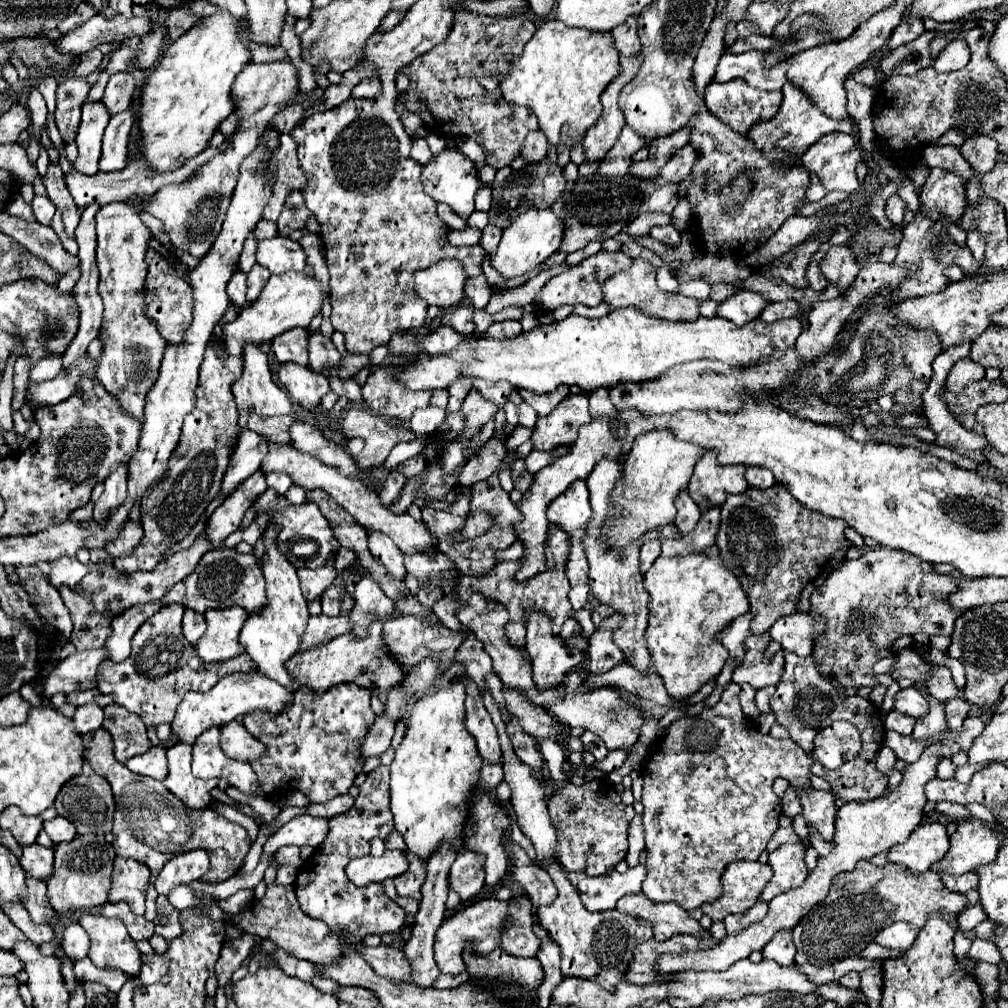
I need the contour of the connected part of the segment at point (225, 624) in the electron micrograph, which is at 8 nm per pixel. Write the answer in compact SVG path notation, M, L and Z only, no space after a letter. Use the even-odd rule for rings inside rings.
M244 608L208 610L204 616L208 630L196 644L196 652L204 662L222 662L244 652L244 646L238 642L238 634L248 618Z

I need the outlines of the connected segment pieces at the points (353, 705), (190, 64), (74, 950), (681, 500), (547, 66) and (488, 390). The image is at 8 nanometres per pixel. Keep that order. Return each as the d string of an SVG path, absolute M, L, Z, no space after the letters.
M338 684L332 686L322 696L316 696L310 690L300 690L294 694L292 704L280 712L280 714L268 714L268 712L252 712L244 718L244 726L252 736L256 736L268 752L260 756L260 760L252 760L250 766L256 772L256 780L260 784L260 796L270 794L284 794L290 790L302 792L310 802L324 802L332 796L346 794L350 786L354 784L356 776L362 772L364 758L362 758L362 742L374 724L374 712L370 708L370 696L366 688L360 688L358 684Z
M220 10L214 16L200 20L192 26L186 34L182 34L176 42L172 42L160 64L148 76L142 94L140 94L140 110L138 110L138 126L140 126L140 142L138 148L142 156L148 160L150 168L156 172L170 172L186 164L188 158L200 154L208 148L212 134L216 132L218 124L228 118L234 110L234 102L230 96L230 86L240 70L250 62L250 50L240 42L242 34L250 34L246 30L246 20L232 18L226 10Z
M72 922L66 926L64 936L62 936L62 946L64 952L72 958L72 960L82 960L88 954L90 948L90 938L84 932L84 928L78 922Z
M684 488L684 492L680 492L680 496L676 496L674 504L676 504L676 508L678 508L678 514L676 514L674 524L684 528L682 534L692 532L692 528L696 528L696 524L698 524L698 520L700 520L700 510L698 510L698 506L694 504L694 500L688 496L686 488Z
M546 20L526 44L524 54L520 58L508 56L508 60L512 70L500 86L502 94L508 102L526 106L536 114L550 146L560 144L562 126L570 128L570 140L566 140L568 148L584 138L586 130L602 114L600 94L620 74L618 52L610 32L568 28L560 20Z
M474 380L472 388L476 388L480 394L484 394L484 400L492 400L498 408L502 408L508 400L508 394L514 390L508 382L486 382L486 380Z

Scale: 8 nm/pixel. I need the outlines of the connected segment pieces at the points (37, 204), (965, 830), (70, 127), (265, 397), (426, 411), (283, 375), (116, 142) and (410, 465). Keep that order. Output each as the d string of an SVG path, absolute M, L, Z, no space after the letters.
M34 196L34 200L32 200L30 206L32 206L34 216L36 216L36 220L40 224L48 226L52 222L52 216L54 216L56 208L54 208L54 204L52 204L52 200L48 196Z
M976 818L960 822L958 830L952 834L950 850L932 866L932 870L944 874L974 872L980 864L988 864L996 858L998 846L1000 836L988 824Z
M68 76L56 90L56 124L66 142L76 136L82 104L88 96L88 90L90 84L86 82L86 78L74 76Z
M254 344L246 346L246 350L244 350L244 372L242 372L242 376L234 382L232 394L234 394L234 400L236 400L238 412L240 412L240 416L238 416L240 430L246 428L248 412L250 412L250 410L256 410L256 414L258 414L258 416L264 416L264 418L266 418L266 416L288 414L288 416L292 416L294 420L300 420L298 414L296 414L296 410L294 410L294 404L292 404L290 398L288 398L288 394L274 384L272 374L270 374L270 368L268 368L266 354L260 352L260 348L254 346Z
M426 406L426 408L416 410L416 412L412 414L408 426L410 426L410 430L412 430L416 436L428 436L440 426L444 414L446 414L446 412L442 412L442 410L438 410L438 408Z
M292 362L282 364L278 380L288 390L292 402L308 412L316 410L320 406L322 396L330 392L330 384L324 374L312 372L310 368Z
M134 106L110 118L110 124L104 132L100 172L122 170L128 160L128 136L134 126Z
M422 452L422 454L418 454L418 456L414 456L414 458L406 460L406 462L402 462L400 470L404 472L406 478L410 478L410 476L420 474L424 470L424 466L426 466L426 452Z

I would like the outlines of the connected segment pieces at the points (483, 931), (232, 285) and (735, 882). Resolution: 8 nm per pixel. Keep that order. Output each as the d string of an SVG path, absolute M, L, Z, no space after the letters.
M480 900L464 910L460 910L458 914L454 914L452 918L446 918L442 922L442 926L436 932L436 942L434 942L434 956L436 956L436 964L440 968L442 974L452 974L458 976L464 968L462 962L462 950L466 948L466 944L472 944L472 952L476 956L480 954L490 954L494 948L498 948L500 942L500 932L504 928L504 922L508 920L506 916L506 908L508 902L498 902L498 900Z
M236 272L232 276L232 280L228 282L228 294L230 294L232 304L236 304L238 308L244 306L244 300L246 300L246 274L244 272Z
M732 862L724 876L724 894L720 900L704 904L702 912L710 916L714 922L724 920L728 914L744 914L748 912L768 880L772 878L772 868L760 862Z

